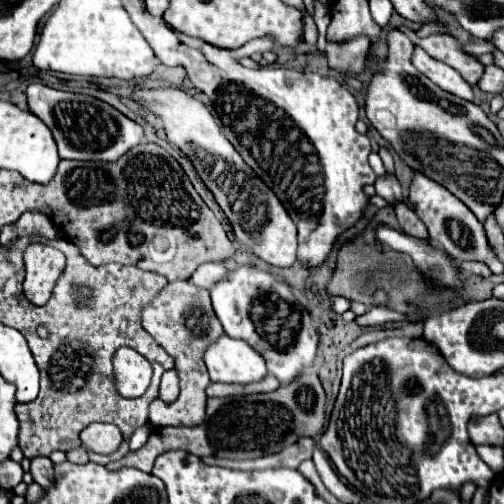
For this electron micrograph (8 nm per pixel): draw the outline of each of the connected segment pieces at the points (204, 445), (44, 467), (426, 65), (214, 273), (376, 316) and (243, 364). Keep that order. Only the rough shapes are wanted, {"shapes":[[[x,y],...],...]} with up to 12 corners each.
{"shapes":[[[309,370],[271,394],[209,398],[207,424],[155,430],[109,470],[159,454],[253,460],[325,428]],[[33,458],[30,472],[40,486],[55,484],[53,462],[49,458]],[[415,46],[411,62],[445,92],[473,100],[455,68]],[[207,262],[195,270],[195,286],[211,290],[227,268],[221,262]],[[373,307],[357,316],[360,326],[387,322],[408,323],[407,315],[388,308]],[[221,336],[205,352],[211,382],[267,376],[247,342]]]}

